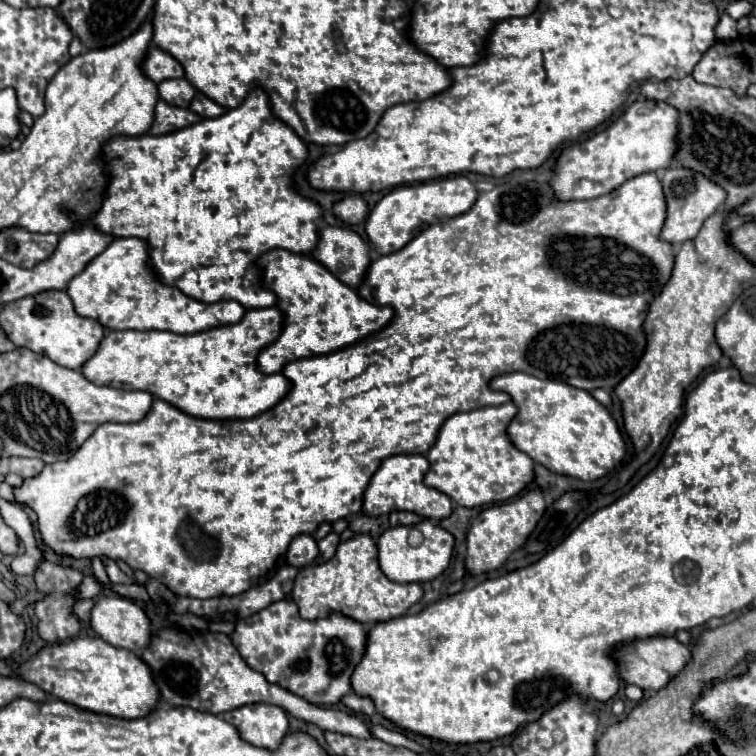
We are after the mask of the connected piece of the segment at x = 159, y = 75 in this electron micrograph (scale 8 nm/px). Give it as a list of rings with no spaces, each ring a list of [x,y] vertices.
[[[151,47],[141,63],[141,69],[145,73],[145,77],[149,77],[155,83],[161,83],[165,79],[177,79],[183,77],[183,67],[179,61],[175,61],[169,53]]]

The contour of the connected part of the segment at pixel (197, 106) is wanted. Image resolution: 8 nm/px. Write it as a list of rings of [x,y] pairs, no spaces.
[[[197,93],[195,99],[191,101],[189,109],[201,117],[219,117],[225,109],[221,105],[217,105],[215,101],[211,101],[209,97],[205,97],[203,93]]]

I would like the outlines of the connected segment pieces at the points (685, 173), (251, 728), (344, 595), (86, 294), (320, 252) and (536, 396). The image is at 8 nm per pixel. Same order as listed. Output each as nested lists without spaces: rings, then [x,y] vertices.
[[[675,167],[665,169],[661,185],[667,201],[667,219],[659,237],[671,245],[681,245],[693,239],[703,227],[705,219],[711,217],[725,201],[725,193],[723,189],[719,189],[719,185],[711,185],[711,181],[707,181],[703,175],[691,173],[689,169],[675,169]]]
[[[255,703],[233,709],[225,719],[239,731],[239,735],[261,749],[275,751],[289,733],[287,713],[277,705]]]
[[[355,535],[353,539],[339,543],[337,553],[329,561],[299,569],[291,597],[297,603],[303,619],[319,619],[327,617],[331,611],[339,611],[359,623],[373,625],[407,613],[407,609],[423,597],[423,589],[419,583],[401,585],[389,581],[379,569],[373,539],[369,535]]]
[[[135,237],[113,239],[103,253],[87,263],[87,267],[71,279],[67,285],[67,295],[75,307],[75,313],[81,317],[97,319],[103,327],[109,329],[159,329],[173,333],[199,333],[211,327],[239,323],[245,315],[245,307],[237,301],[219,301],[219,303],[201,303],[189,299],[179,289],[163,285],[153,271],[145,265],[149,259],[147,243]]]
[[[323,227],[309,257],[325,265],[341,283],[353,289],[363,281],[371,261],[369,245],[355,231],[345,227]]]
[[[527,373],[497,375],[491,379],[489,385],[493,391],[509,393],[511,401],[517,407],[517,415],[507,425],[507,437],[511,439],[511,443],[519,451],[527,453],[533,461],[545,465],[549,471],[577,477],[581,481],[593,481],[593,479],[607,475],[625,457],[625,441],[621,437],[621,431],[615,419],[609,415],[609,411],[601,403],[597,403],[591,397],[589,391],[583,391],[583,389],[577,389],[577,387],[571,387],[567,383],[553,381],[553,379],[537,379]]]

